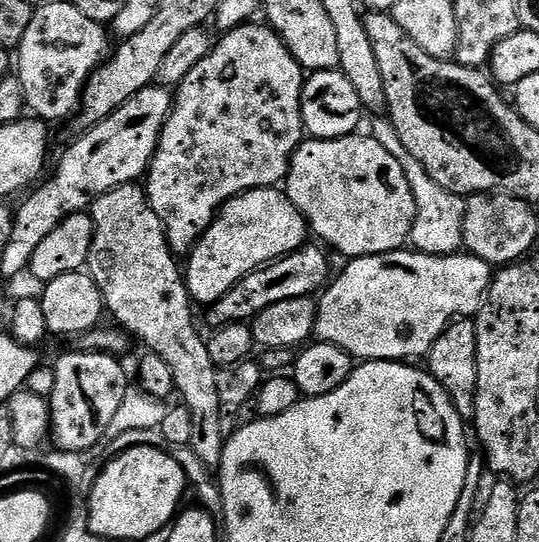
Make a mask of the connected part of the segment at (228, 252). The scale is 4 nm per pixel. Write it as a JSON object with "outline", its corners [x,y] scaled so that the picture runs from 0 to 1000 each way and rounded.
{"outline":[[[477,347],[430,365],[404,391],[393,417],[386,417],[343,482],[341,515],[354,555],[367,565],[397,563],[460,504],[490,494],[523,472],[551,465],[570,443],[568,404],[531,363],[529,352],[516,347]]]}

